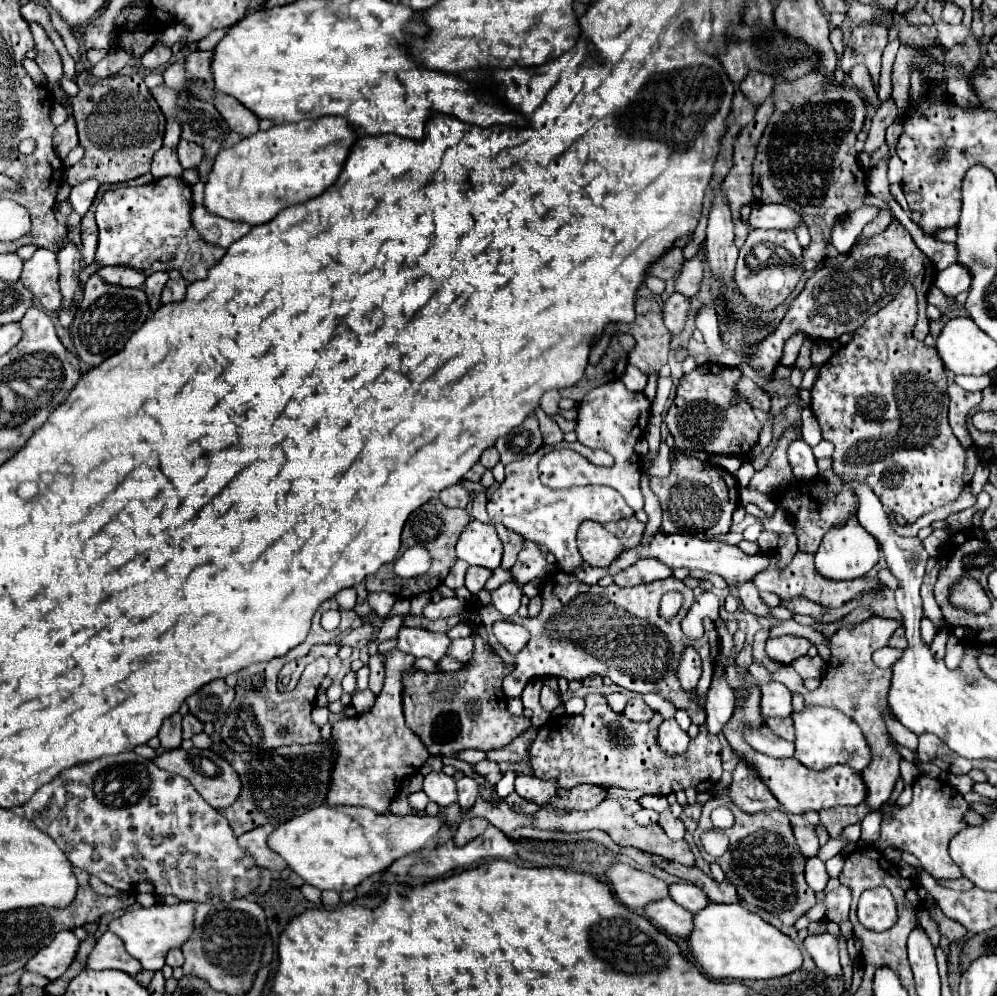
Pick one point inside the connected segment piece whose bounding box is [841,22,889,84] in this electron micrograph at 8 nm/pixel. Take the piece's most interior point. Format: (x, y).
(868, 41)

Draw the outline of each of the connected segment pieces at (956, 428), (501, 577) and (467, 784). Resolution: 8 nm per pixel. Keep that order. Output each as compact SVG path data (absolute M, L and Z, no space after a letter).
M955 382L949 384L947 388L951 404L949 404L949 426L953 430L953 434L957 436L957 440L961 442L963 448L973 446L973 440L965 428L967 424L967 414L981 402L981 392L967 392L961 386L957 386Z
M497 568L493 574L491 574L491 578L485 582L485 590L487 592L493 592L495 588L499 588L503 582L511 582L513 578L511 578L511 574L507 572L507 570L503 570L503 568Z
M463 778L457 782L457 794L459 794L457 804L461 806L461 810L469 810L477 802L477 798L479 798L477 788L479 788L477 782L471 778Z

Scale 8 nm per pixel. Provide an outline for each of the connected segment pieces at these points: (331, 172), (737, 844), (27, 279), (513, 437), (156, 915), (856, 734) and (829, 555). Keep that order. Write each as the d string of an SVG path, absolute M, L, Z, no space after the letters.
M341 116L259 130L217 154L205 186L205 208L233 222L265 224L283 208L311 200L329 188L343 170L357 138L353 126Z
M727 794L713 796L711 800L705 802L699 826L695 830L697 846L701 846L699 834L713 828L711 810L717 806L731 808L731 812L735 814L735 826L725 830L725 834L731 838L731 846L721 858L711 858L703 850L701 850L701 856L707 862L717 862L723 868L723 872L729 876L729 880L737 886L737 894L741 896L741 900L745 900L751 906L763 908L763 910L779 916L783 920L783 924L793 926L799 916L803 916L809 908L815 906L817 900L815 900L815 892L805 884L805 860L807 858L801 856L801 852L797 848L787 814L783 810L747 814L747 812L741 812L733 804L733 800L729 800Z
M39 248L25 260L21 280L45 310L55 312L61 308L63 298L59 292L59 264L55 252Z
M527 416L523 424L513 428L507 436L499 438L495 448L501 454L501 464L509 464L515 460L521 460L523 456L535 452L543 446L543 438L539 432L539 424L535 416Z
M179 902L177 906L167 904L155 904L151 908L137 908L127 912L121 918L115 918L109 922L109 930L115 932L123 942L131 956L135 956L145 970L161 970L165 966L165 956L173 948L181 948L185 940L193 934L193 914L195 904L193 902Z
M805 706L803 712L791 714L797 734L797 752L795 758L811 768L811 770L825 770L835 764L847 764L855 770L863 770L871 760L871 748L857 724L849 720L837 708L823 708L823 706Z
M851 518L843 528L833 528L827 532L819 544L819 550L815 552L815 568L817 574L825 576L827 580L855 580L869 574L873 566L877 566L881 558L881 550L877 540L865 532L855 518Z

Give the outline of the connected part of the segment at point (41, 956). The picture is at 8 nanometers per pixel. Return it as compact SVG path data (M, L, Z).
M59 932L55 936L55 940L39 950L29 964L25 966L25 970L29 972L39 972L51 980L57 980L59 976L65 974L65 970L69 968L69 964L75 960L77 948L79 948L79 938L73 932Z

